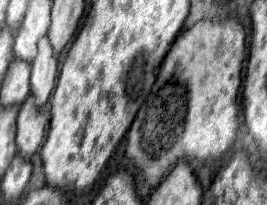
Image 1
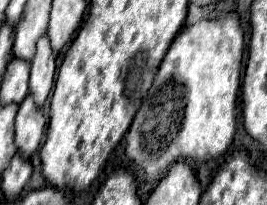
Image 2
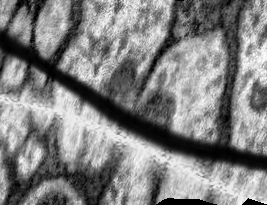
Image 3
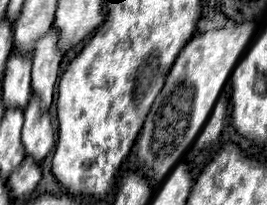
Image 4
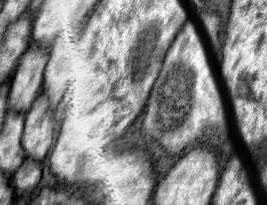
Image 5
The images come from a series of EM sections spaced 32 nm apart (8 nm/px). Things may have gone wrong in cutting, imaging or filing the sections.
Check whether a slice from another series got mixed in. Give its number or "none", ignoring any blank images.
none

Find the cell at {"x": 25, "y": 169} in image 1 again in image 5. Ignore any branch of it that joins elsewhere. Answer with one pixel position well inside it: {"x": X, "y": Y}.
{"x": 27, "y": 179}

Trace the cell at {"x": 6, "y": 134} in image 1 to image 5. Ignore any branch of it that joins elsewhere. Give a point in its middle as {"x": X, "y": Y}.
{"x": 7, "y": 156}

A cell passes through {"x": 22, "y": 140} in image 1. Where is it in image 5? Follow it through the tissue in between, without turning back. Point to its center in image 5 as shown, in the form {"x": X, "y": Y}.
{"x": 38, "y": 139}

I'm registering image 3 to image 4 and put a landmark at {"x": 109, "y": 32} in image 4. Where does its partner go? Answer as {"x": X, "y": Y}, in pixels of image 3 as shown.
{"x": 81, "y": 37}

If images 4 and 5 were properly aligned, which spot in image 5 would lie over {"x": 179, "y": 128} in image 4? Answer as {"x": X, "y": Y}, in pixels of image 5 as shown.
{"x": 184, "y": 104}

